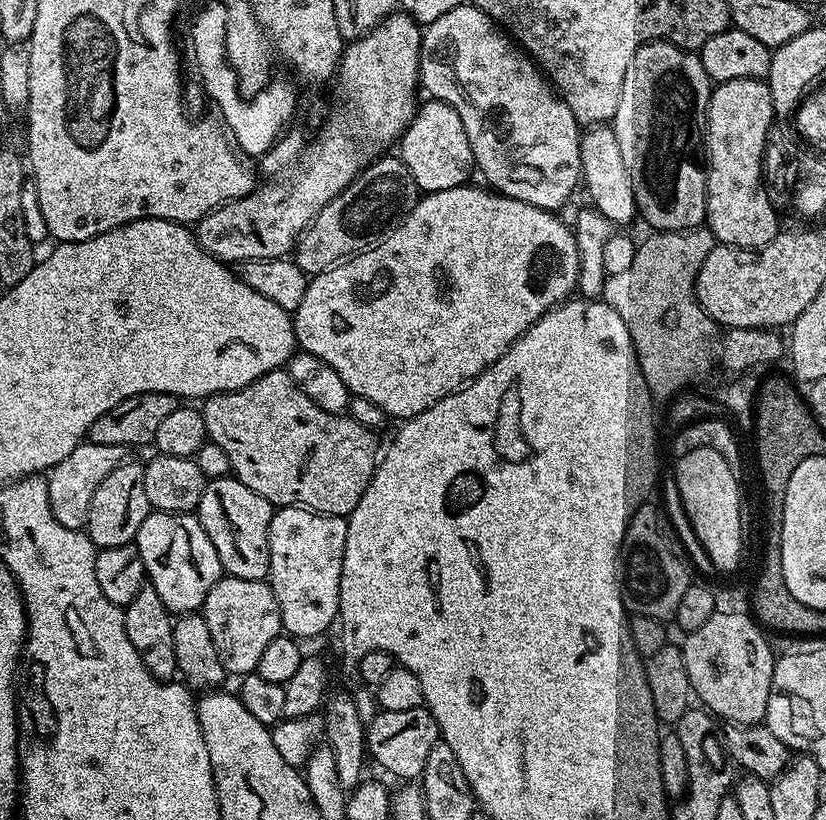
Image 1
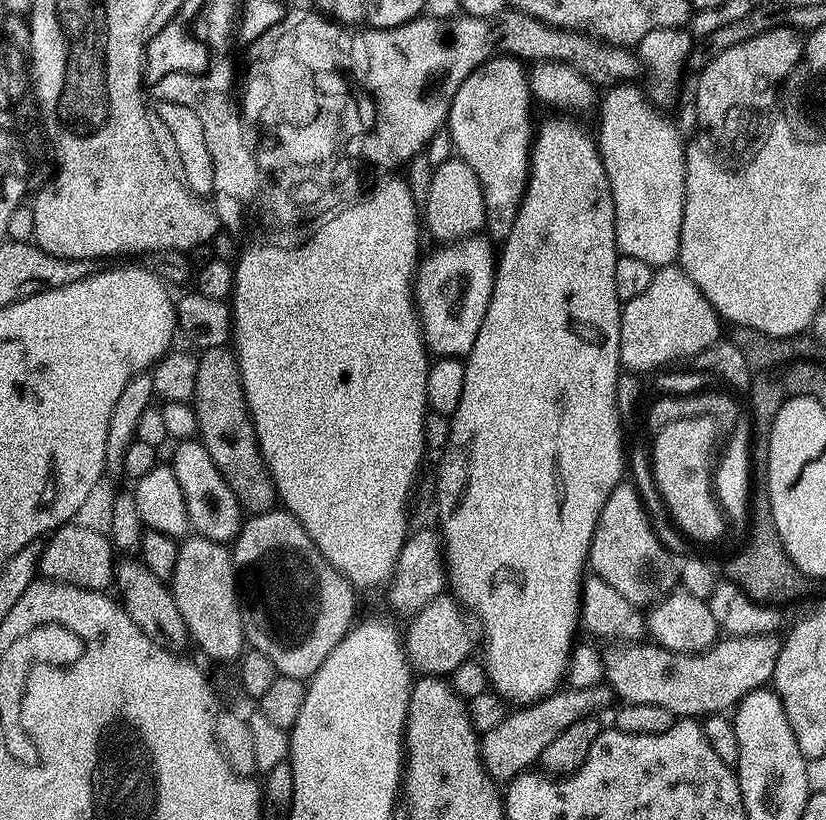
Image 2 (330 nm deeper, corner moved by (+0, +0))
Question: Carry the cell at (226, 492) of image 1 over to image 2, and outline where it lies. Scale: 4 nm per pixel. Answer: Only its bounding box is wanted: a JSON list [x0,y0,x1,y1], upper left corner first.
[170,439,246,545]

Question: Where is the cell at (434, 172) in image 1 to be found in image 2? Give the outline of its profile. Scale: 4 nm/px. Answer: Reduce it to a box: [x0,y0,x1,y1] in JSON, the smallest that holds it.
[422,158,485,242]

